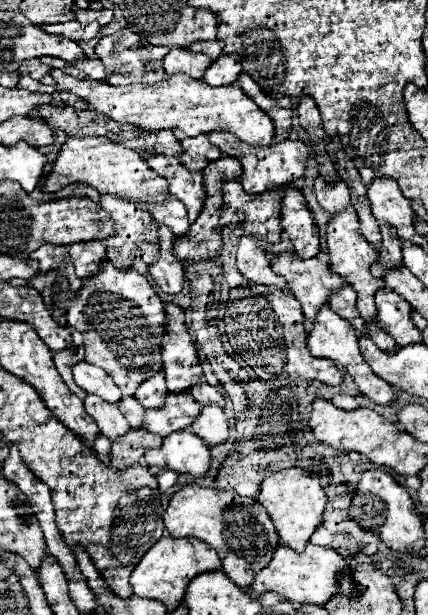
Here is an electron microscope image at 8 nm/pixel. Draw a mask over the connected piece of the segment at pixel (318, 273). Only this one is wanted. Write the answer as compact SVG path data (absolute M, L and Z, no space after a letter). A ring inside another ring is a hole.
M280 252L280 254L276 254L276 258L274 258L274 262L272 262L272 270L274 270L276 274L280 274L280 276L286 278L290 292L292 292L294 298L300 302L302 312L304 312L304 318L306 318L306 320L304 320L304 328L306 328L306 332L312 330L316 312L320 310L322 304L328 302L328 294L334 292L334 290L338 290L338 288L344 284L342 276L330 272L328 264L322 262L320 258L302 260L302 258L298 258L298 256L294 256L294 252Z

